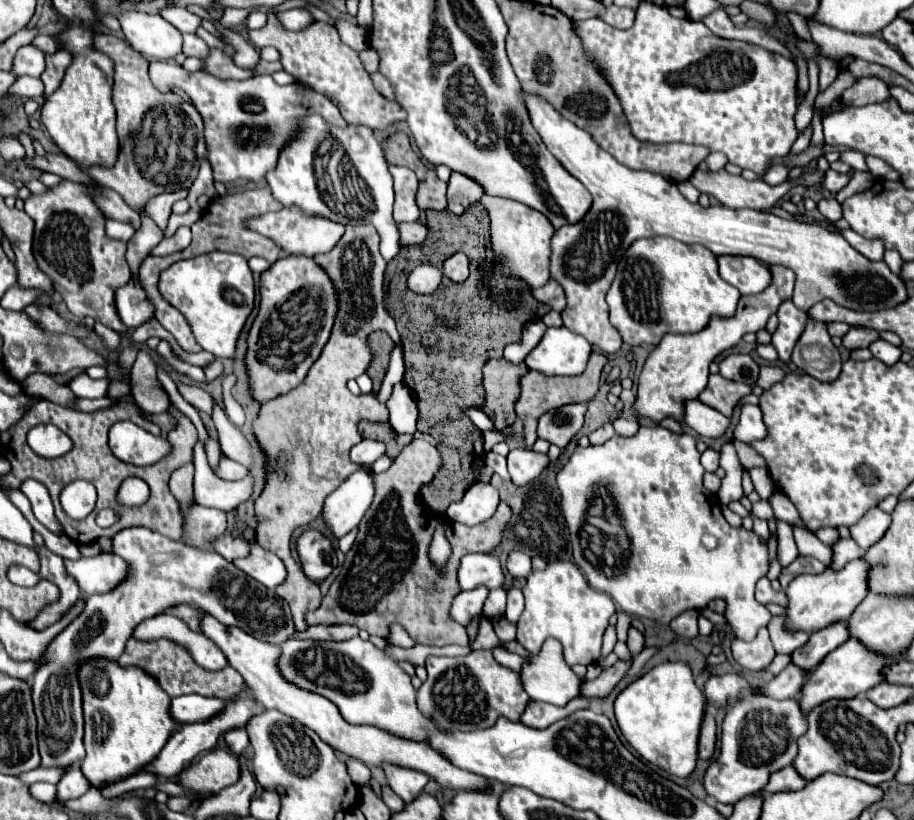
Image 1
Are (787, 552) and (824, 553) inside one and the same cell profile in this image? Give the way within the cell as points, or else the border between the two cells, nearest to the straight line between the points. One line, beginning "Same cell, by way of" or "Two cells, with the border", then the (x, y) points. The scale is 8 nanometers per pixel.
Two cells, with the border (793, 527), (793, 535), (800, 556)

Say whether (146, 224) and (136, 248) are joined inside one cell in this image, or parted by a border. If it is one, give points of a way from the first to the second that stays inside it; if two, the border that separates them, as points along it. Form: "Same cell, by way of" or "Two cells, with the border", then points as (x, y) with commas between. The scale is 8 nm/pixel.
Same cell, by way of (145, 238)

